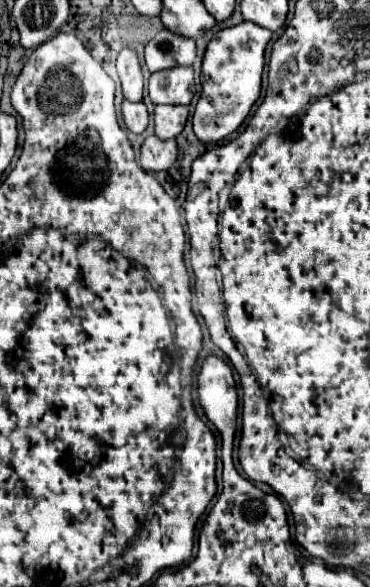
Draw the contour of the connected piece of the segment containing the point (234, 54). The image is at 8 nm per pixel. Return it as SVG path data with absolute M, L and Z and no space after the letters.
M241 22L237 26L219 30L209 42L203 56L203 92L193 114L193 132L203 144L217 144L229 138L249 116L253 104L261 94L261 74L265 68L265 48L271 32L253 24Z

